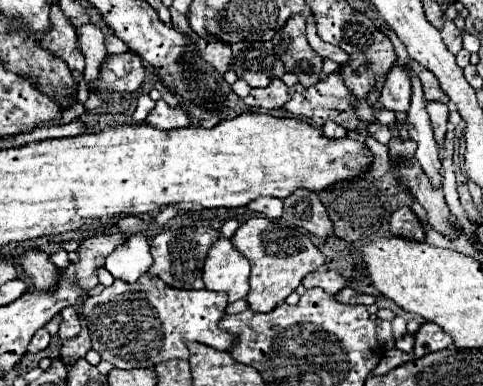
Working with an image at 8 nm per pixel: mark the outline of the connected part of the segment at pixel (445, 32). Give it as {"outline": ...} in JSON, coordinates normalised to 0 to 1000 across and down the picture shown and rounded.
{"outline":[[[923,44],[923,49],[919,49],[919,65],[915,65],[915,75],[911,75],[911,85],[915,85],[915,101],[919,101],[923,122],[944,142],[944,137],[957,127],[957,80]]]}

